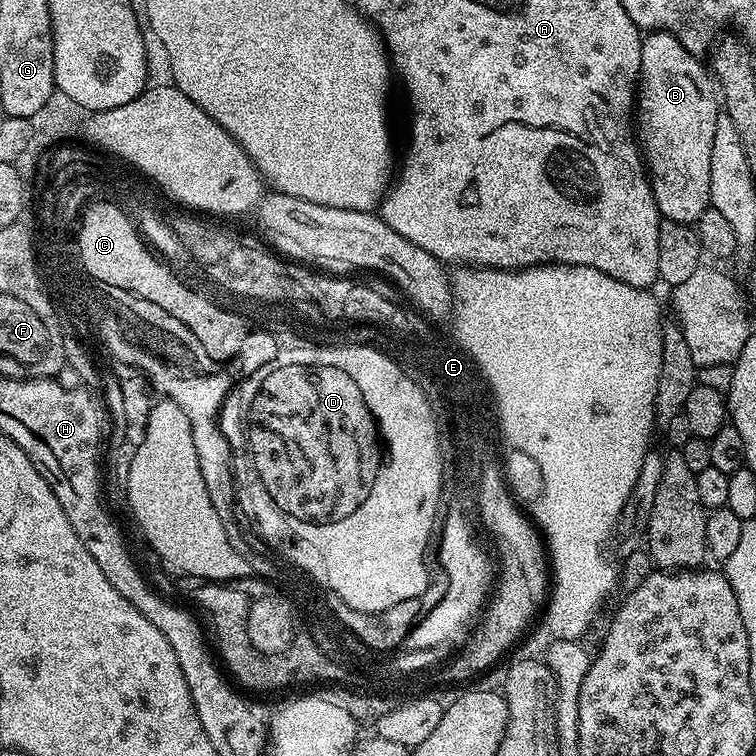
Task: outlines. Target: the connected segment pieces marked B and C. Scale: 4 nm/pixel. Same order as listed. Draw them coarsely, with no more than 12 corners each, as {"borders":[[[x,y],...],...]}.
{"borders":[[[640,42],[634,132],[665,220],[710,207],[722,115],[701,57]],[[85,210],[84,258],[108,283],[162,306],[185,326],[205,301],[153,264],[127,220]]]}

